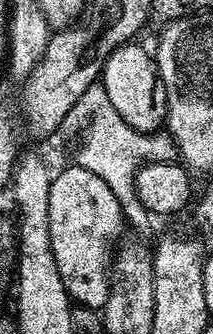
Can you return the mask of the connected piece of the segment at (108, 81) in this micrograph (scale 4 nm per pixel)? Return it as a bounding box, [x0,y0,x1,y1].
[102,44,168,133]

